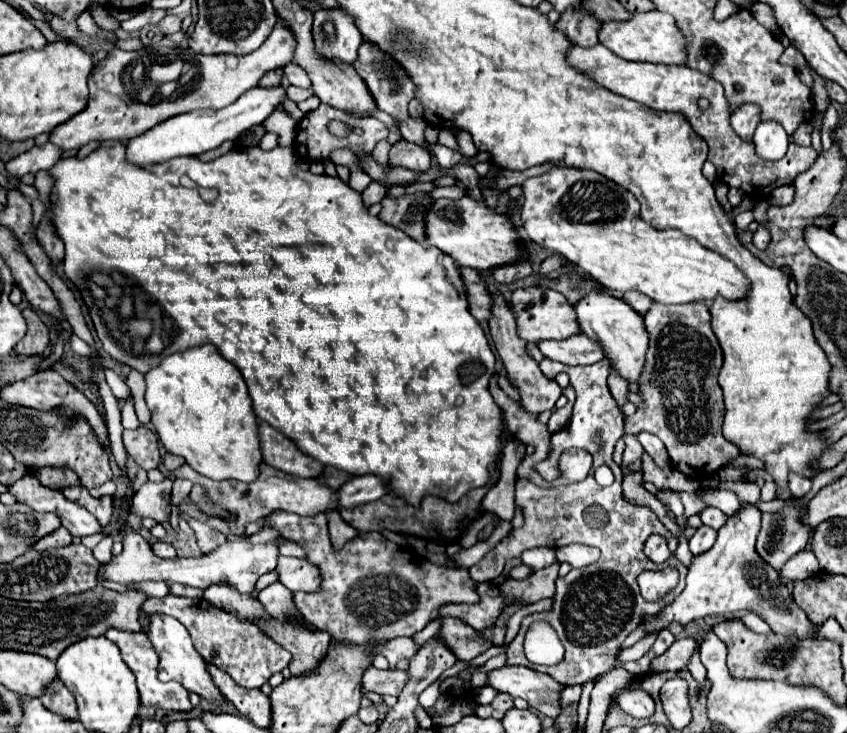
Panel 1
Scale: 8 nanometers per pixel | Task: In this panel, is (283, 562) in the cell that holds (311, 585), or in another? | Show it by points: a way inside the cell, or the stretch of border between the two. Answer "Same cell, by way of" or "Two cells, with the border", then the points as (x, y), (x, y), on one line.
Same cell, by way of (294, 577)

